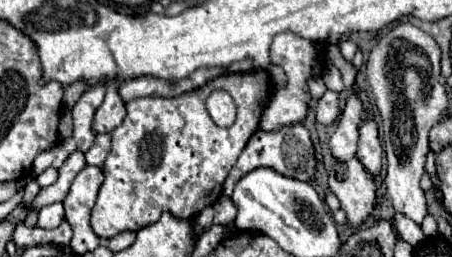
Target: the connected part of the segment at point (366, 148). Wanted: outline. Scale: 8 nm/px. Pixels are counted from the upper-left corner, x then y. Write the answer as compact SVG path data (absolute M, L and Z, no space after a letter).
M366 121L360 125L360 141L358 141L358 153L356 159L362 163L362 167L370 175L380 175L382 171L382 145L378 139L378 127L374 121Z

